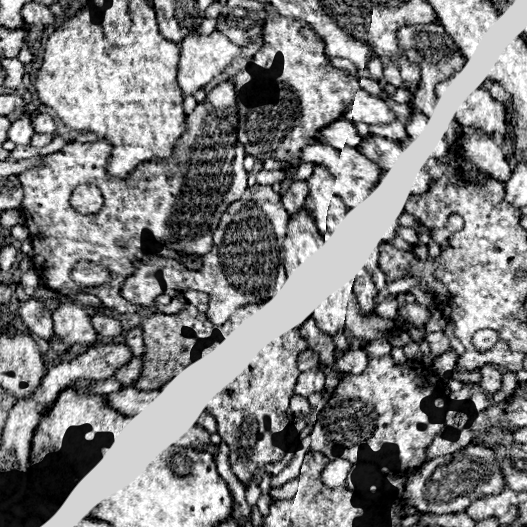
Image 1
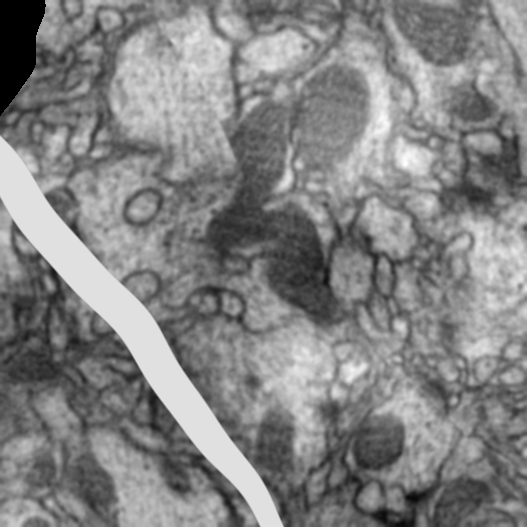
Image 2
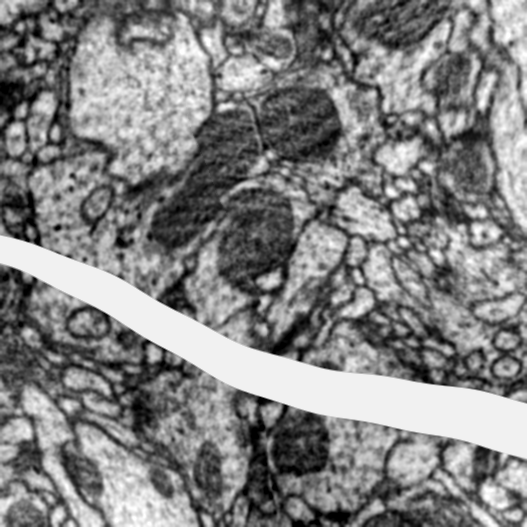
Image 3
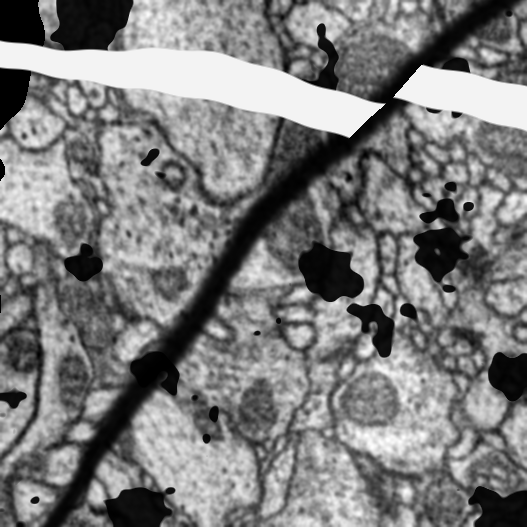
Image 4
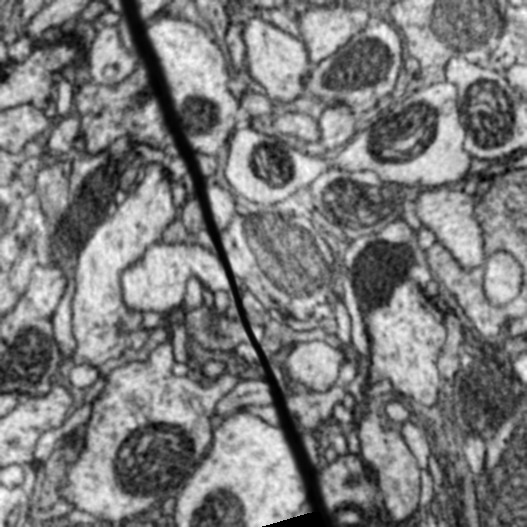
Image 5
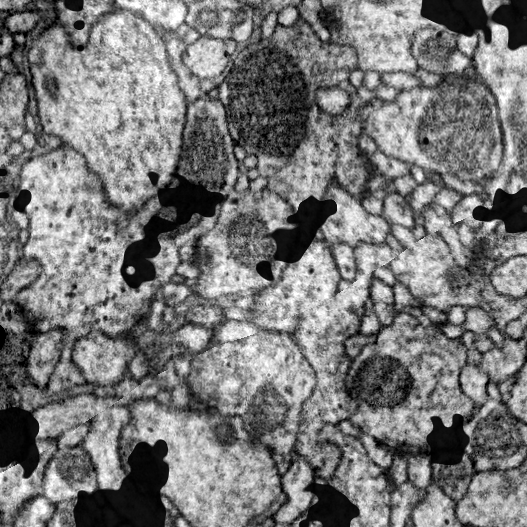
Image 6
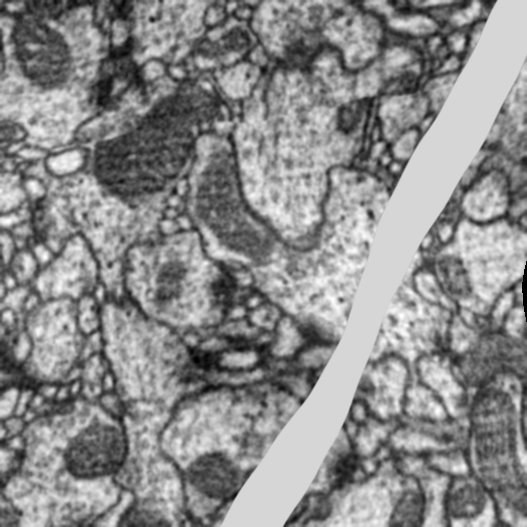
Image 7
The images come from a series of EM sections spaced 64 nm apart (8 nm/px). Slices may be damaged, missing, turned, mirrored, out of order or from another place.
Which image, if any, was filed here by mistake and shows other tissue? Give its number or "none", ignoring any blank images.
5

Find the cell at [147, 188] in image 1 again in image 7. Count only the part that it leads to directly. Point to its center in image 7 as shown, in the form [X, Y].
[346, 287]

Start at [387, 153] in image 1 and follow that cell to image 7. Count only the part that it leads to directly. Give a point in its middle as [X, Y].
[24, 266]

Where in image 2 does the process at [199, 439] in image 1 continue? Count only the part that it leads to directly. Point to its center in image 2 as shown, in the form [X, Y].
[148, 438]

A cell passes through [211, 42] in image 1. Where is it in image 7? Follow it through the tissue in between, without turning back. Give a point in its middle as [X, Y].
[238, 82]

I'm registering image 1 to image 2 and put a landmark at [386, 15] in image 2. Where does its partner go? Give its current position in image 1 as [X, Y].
[320, 16]

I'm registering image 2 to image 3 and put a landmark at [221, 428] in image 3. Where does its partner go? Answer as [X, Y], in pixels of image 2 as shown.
[296, 400]

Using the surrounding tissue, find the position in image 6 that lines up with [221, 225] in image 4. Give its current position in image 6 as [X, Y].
[129, 218]

